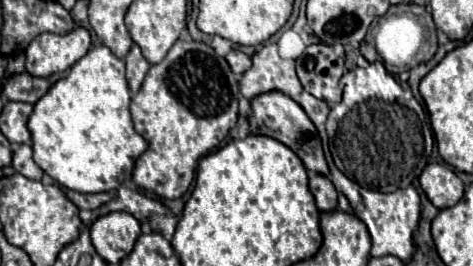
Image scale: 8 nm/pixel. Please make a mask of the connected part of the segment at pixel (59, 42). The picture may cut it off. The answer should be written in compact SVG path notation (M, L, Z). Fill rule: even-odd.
M73 29L69 35L41 33L27 47L25 69L35 77L51 77L71 69L87 51L91 49L91 39L87 29Z

